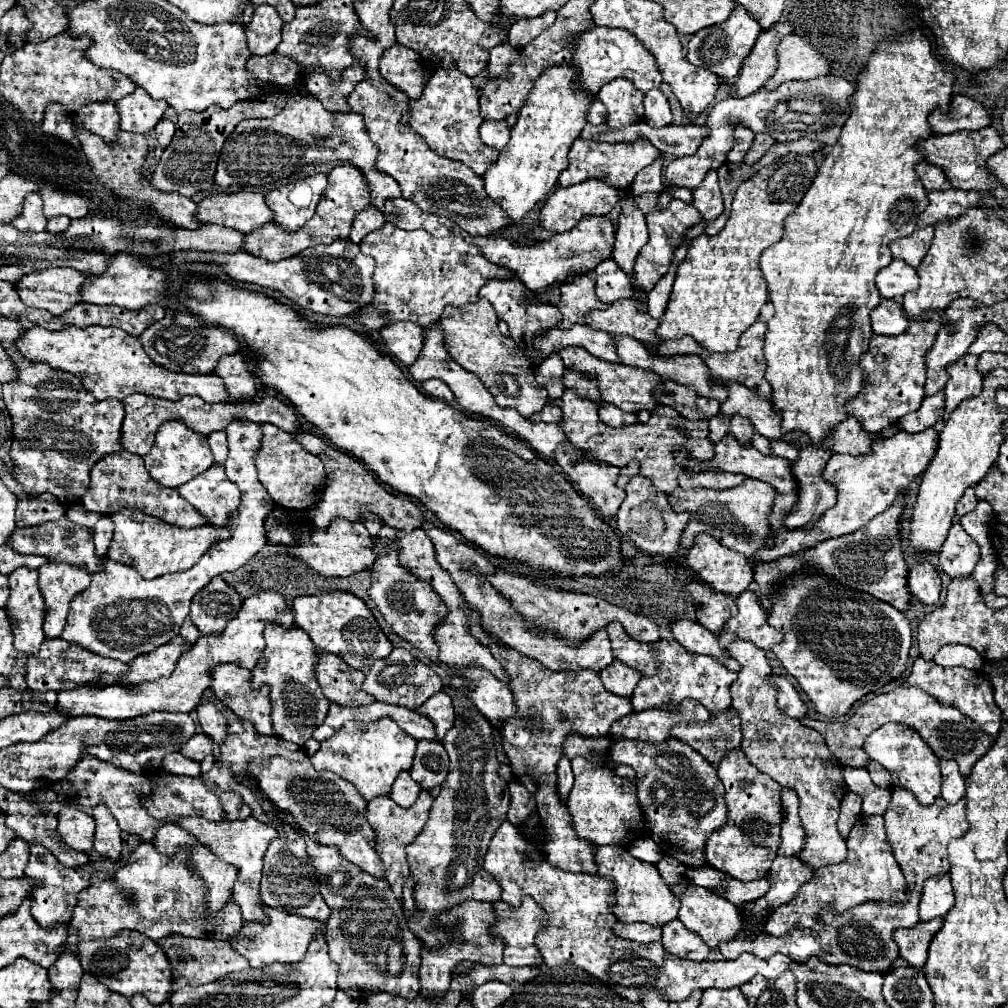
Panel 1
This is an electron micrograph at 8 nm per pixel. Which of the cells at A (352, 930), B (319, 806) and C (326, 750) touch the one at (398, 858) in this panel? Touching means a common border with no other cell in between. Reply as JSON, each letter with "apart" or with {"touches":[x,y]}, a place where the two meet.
{"A":{"touches":[392,891]},"B":{"touches":[376,840]},"C":{"touches":[377,796]}}

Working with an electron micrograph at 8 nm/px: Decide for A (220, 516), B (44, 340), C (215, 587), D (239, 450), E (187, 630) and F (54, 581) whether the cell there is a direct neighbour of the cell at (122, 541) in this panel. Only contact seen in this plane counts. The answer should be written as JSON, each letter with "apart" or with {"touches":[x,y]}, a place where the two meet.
{"A":{"touches":[215,525]},"B":"apart","C":"apart","D":{"touches":[173,572]},"E":"apart","F":"apart"}

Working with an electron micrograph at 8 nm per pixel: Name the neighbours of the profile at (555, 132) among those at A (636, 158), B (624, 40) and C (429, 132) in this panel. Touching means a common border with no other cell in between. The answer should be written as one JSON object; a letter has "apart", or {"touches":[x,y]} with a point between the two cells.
{"A":{"touches":[567,159]},"B":{"touches":[580,89]},"C":{"touches":[491,164]}}

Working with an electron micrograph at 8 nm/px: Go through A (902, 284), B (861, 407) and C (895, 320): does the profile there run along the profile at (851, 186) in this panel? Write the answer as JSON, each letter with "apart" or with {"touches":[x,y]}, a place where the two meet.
{"A":{"touches":[876,275]},"B":{"touches":[862,376]},"C":{"touches":[869,316]}}

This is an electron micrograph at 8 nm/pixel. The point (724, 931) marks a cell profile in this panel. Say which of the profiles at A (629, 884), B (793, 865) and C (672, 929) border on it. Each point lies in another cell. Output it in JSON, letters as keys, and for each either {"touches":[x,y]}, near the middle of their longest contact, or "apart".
{"A":{"touches":[678,899]},"B":{"touches":[740,913]},"C":{"touches":[694,932]}}

